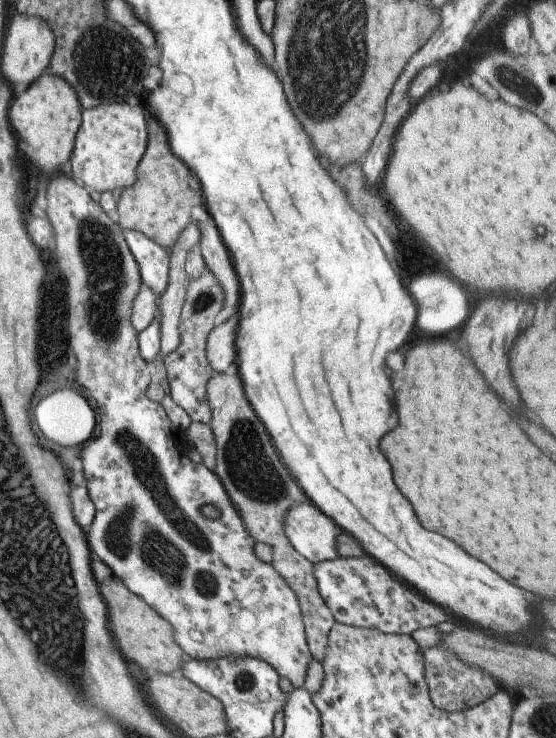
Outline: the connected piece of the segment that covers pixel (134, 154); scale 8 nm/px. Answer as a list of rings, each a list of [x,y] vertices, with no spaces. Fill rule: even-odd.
[[[102,104],[98,108],[83,109],[76,144],[72,150],[70,166],[73,178],[87,190],[102,192],[117,188],[130,188],[137,179],[136,170],[148,144],[148,126],[144,112],[130,104]]]

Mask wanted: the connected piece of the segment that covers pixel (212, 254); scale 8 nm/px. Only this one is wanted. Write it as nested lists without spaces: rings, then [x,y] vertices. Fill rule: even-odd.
[[[198,214],[195,218],[198,222],[198,230],[202,232],[198,250],[201,251],[208,270],[214,273],[222,286],[222,290],[224,290],[224,308],[219,317],[219,322],[223,322],[232,314],[238,314],[238,298],[240,298],[238,278],[234,274],[228,250],[226,250],[222,238],[220,238],[216,226],[214,226],[214,220],[210,216],[200,218]]]

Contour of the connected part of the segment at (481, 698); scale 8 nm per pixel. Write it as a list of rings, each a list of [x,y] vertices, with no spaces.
[[[423,646],[423,663],[429,699],[438,710],[453,713],[474,708],[477,704],[482,704],[494,696],[500,689],[490,674],[486,674],[482,668],[474,668],[474,666],[460,662],[456,654],[448,648]]]

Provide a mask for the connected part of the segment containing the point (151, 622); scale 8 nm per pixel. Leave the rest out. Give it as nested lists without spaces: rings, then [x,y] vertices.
[[[92,554],[92,572],[100,588],[100,594],[108,606],[110,632],[122,656],[146,668],[150,673],[170,674],[170,672],[182,670],[186,656],[174,638],[174,628],[170,626],[170,622],[148,606],[141,596],[130,592],[116,573],[112,572],[95,554]]]

